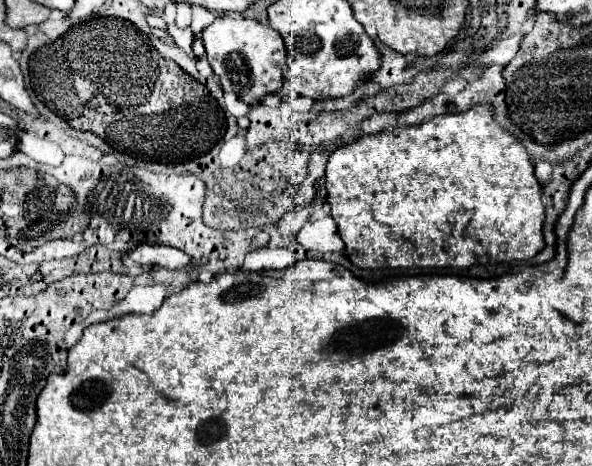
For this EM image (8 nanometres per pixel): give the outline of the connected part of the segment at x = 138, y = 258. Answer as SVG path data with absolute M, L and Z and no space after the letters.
M142 242L138 246L134 246L132 250L128 250L124 256L122 256L122 264L126 268L140 268L140 266L164 266L164 268L172 268L172 270L178 270L178 268L184 268L186 264L190 262L190 256L172 248L172 246L164 246L164 244L148 244L148 242Z

